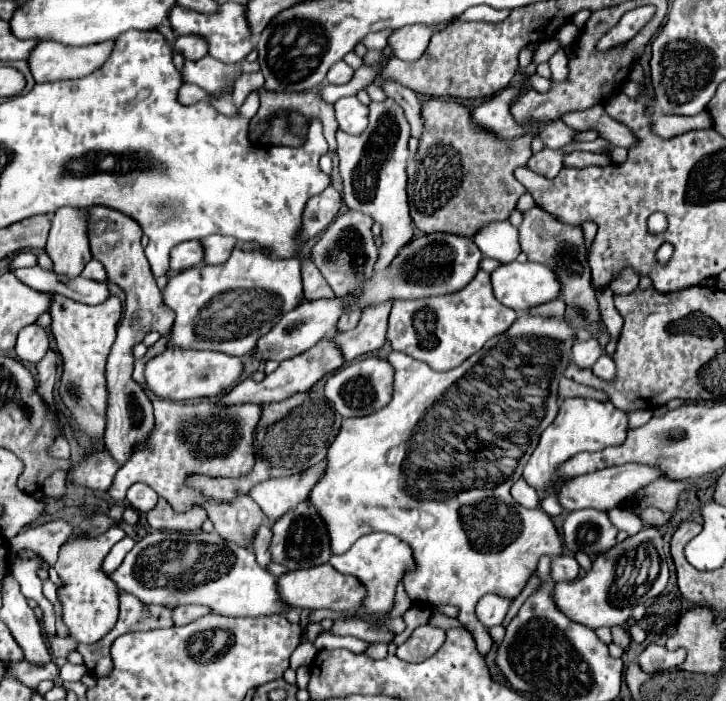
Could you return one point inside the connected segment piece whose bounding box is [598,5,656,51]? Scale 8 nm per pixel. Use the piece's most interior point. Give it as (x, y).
(631, 24)

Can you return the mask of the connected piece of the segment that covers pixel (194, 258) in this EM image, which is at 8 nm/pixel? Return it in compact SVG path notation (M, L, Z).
M200 241L180 243L170 253L170 269L176 271L176 273L182 271L182 269L196 267L200 263L202 263L202 245L200 245Z

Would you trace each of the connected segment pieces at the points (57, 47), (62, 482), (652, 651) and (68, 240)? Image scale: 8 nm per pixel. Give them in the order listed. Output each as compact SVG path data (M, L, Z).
M42 41L30 55L30 71L36 83L78 79L100 69L114 49L114 41L98 45L62 45L58 41Z
M56 471L50 475L50 479L46 479L46 485L42 487L42 493L46 497L54 497L54 499L62 499L66 493L66 483L68 483L68 473L66 471Z
M648 645L640 657L638 657L638 665L642 671L646 673L658 673L670 667L676 667L684 661L684 651L668 651L666 647L660 645Z
M64 207L52 219L46 253L54 261L54 271L76 277L92 259L88 245L88 209Z

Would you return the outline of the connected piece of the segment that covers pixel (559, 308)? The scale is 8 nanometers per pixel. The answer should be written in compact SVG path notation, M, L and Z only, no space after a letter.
M562 299L558 301L552 301L550 305L540 305L538 309L530 309L532 315L542 315L542 317L562 317L564 315L564 309L566 309L566 303L562 303Z

